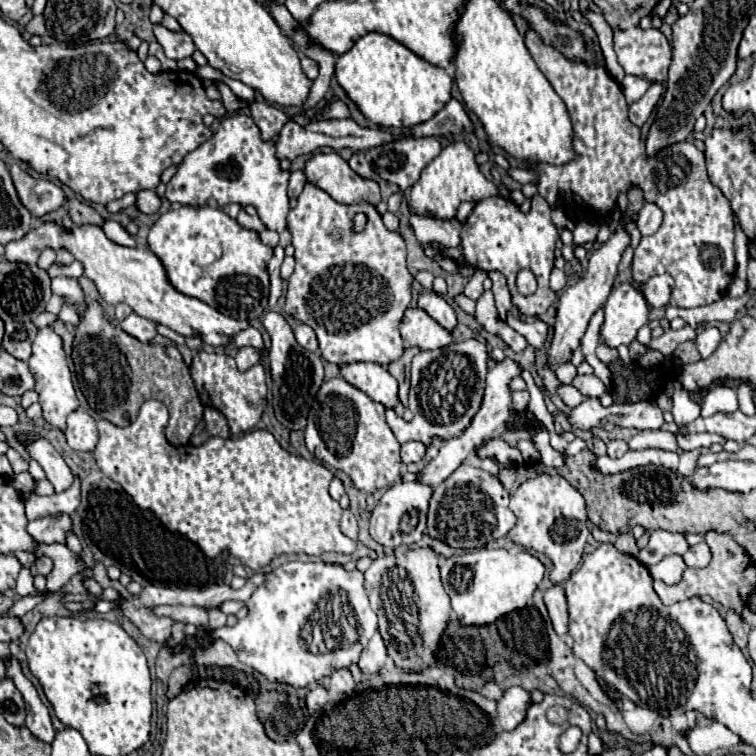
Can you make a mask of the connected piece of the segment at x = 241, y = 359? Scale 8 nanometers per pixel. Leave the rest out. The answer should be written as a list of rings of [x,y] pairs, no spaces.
[[[239,348],[237,354],[235,354],[235,362],[237,362],[237,368],[241,372],[249,370],[251,366],[259,364],[259,354],[253,350],[253,348]]]

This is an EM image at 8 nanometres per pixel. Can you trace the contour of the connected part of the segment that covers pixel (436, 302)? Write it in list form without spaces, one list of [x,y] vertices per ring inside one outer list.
[[[427,292],[419,296],[419,308],[423,308],[435,322],[439,322],[447,332],[453,332],[457,326],[457,318],[447,300],[435,292]]]

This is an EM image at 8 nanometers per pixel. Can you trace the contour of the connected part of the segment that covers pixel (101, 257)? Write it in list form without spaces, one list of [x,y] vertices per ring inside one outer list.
[[[45,222],[39,228],[31,230],[17,244],[9,242],[5,246],[5,258],[9,262],[35,264],[39,258],[39,252],[45,246],[51,246],[55,250],[65,246],[67,250],[71,250],[73,256],[83,262],[85,276],[97,284],[97,290],[107,304],[115,306],[119,302],[125,302],[139,316],[153,320],[153,322],[159,322],[159,324],[171,328],[173,332],[177,332],[179,336],[185,336],[185,338],[197,336],[209,346],[225,348],[233,342],[233,336],[237,332],[249,328],[249,322],[233,320],[233,318],[217,312],[215,308],[207,306],[205,302],[177,292],[167,280],[167,274],[165,274],[161,260],[151,250],[119,246],[119,244],[111,242],[103,234],[103,230],[97,226],[81,226],[81,228],[73,228],[71,232],[63,232],[55,222]]]

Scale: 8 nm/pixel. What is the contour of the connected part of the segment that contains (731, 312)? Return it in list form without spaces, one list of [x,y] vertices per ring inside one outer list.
[[[747,290],[747,294],[740,298],[731,298],[725,295],[709,306],[699,306],[699,308],[691,308],[691,310],[671,306],[671,320],[676,317],[683,318],[691,328],[697,328],[699,324],[707,324],[707,322],[730,323],[735,320],[735,314],[745,308],[753,294],[755,294],[753,290]]]

